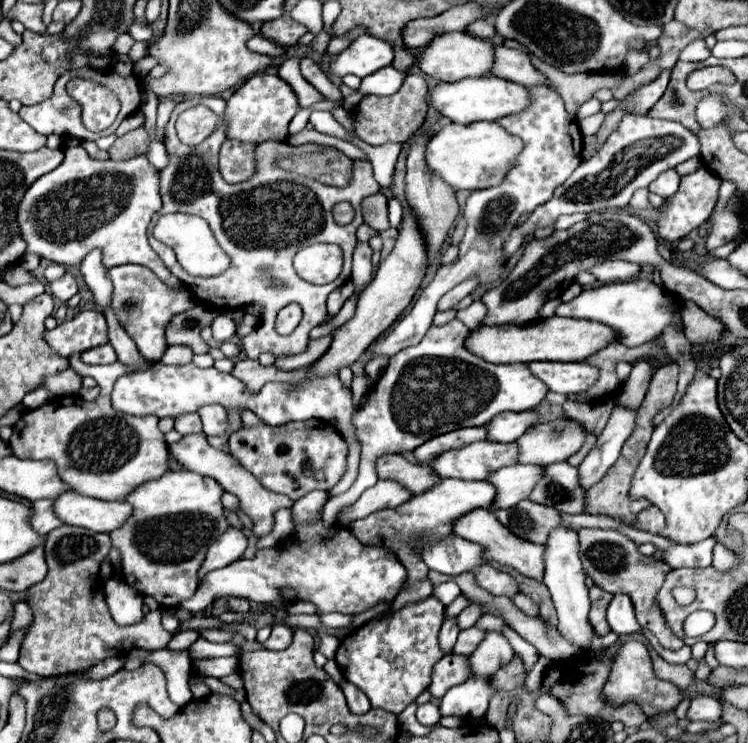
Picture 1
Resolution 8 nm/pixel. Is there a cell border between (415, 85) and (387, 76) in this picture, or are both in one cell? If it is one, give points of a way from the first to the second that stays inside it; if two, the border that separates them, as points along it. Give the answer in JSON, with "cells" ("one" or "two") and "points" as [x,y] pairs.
{"cells":"two","points":[[350,109],[356,108],[356,105],[360,103],[360,99],[368,95],[393,95],[404,84],[407,74]]}

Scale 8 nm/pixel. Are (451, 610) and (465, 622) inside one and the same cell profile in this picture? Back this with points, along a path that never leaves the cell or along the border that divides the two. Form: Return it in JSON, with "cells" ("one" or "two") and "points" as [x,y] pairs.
{"cells":"two","points":[[456,618],[466,607],[468,607],[468,605],[470,605],[471,602]]}

